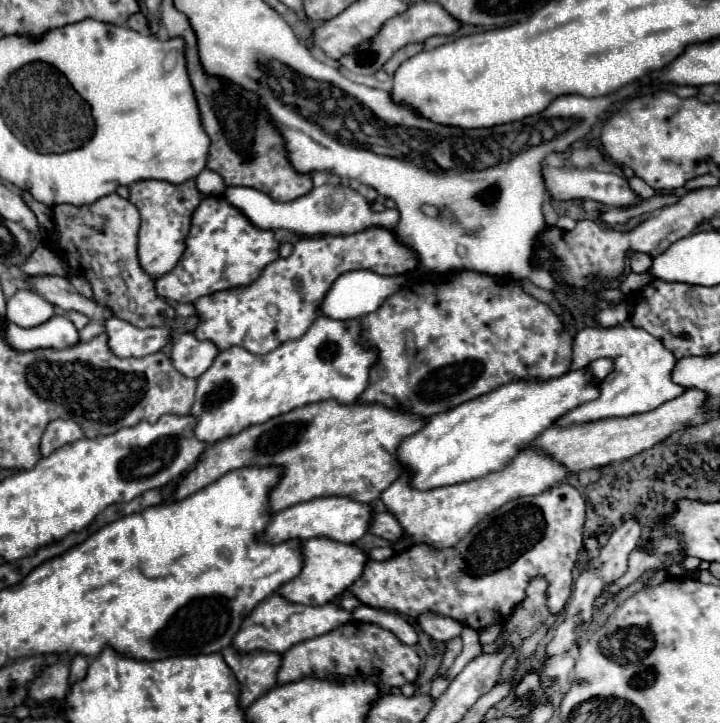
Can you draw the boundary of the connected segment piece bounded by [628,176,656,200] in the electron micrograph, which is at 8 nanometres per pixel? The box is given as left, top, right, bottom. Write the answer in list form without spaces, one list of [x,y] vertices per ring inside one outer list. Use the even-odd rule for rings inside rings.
[[[632,176],[632,178],[628,179],[628,183],[630,188],[640,196],[640,198],[652,198],[654,194],[656,194],[656,190],[652,190],[642,178],[638,178],[638,176]]]

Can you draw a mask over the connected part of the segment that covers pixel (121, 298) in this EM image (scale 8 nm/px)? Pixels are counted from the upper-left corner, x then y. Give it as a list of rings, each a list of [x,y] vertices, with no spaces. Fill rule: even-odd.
[[[114,192],[114,194],[108,194],[100,200],[96,200],[94,204],[86,204],[86,206],[60,204],[60,210],[56,210],[56,234],[52,240],[62,240],[62,250],[56,250],[56,252],[68,264],[68,274],[84,276],[94,290],[94,300],[100,302],[102,306],[110,308],[116,318],[126,320],[126,322],[134,324],[136,328],[166,326],[172,320],[176,320],[176,312],[164,298],[160,298],[156,294],[154,280],[140,268],[138,254],[136,254],[138,228],[140,228],[138,208]]]

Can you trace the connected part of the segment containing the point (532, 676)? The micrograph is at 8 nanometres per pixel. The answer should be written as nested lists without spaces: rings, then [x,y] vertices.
[[[528,672],[528,674],[524,674],[522,678],[520,678],[520,682],[518,682],[518,686],[516,686],[516,694],[524,700],[524,704],[528,704],[528,700],[530,700],[530,692],[536,692],[536,690],[540,690],[542,686],[540,686],[540,676],[538,676],[538,672]]]

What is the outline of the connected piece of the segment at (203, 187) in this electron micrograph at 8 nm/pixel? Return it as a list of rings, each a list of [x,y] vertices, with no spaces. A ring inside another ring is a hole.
[[[204,168],[204,170],[196,176],[196,186],[198,186],[198,190],[200,190],[202,194],[206,194],[206,196],[220,196],[220,194],[224,194],[224,190],[226,190],[226,184],[224,184],[224,180],[220,178],[220,174],[216,174],[214,170],[208,170],[208,168]]]

